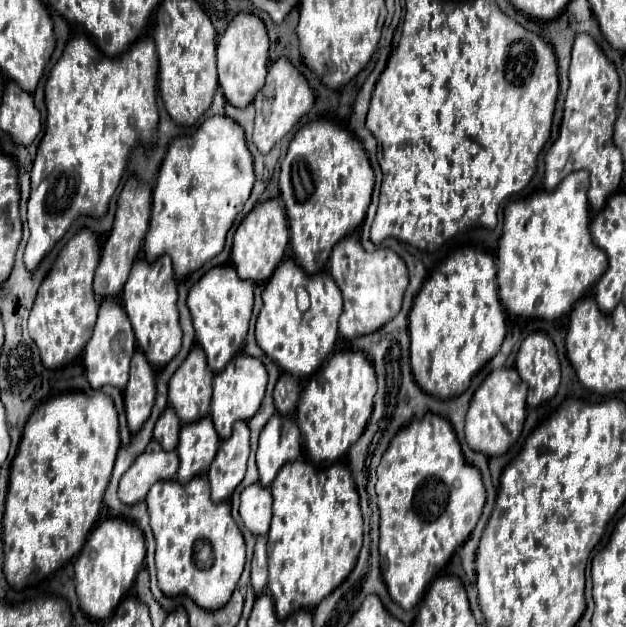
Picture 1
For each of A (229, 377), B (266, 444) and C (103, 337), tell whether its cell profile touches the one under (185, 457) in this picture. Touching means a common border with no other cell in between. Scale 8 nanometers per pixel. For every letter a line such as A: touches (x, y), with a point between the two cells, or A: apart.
A: touches (214, 427)
B: apart
C: apart

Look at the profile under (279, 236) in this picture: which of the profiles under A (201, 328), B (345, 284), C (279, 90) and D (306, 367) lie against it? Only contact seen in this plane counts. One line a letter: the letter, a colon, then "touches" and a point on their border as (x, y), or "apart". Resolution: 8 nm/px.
A: touches (238, 274)
B: apart
C: apart
D: touches (276, 268)

